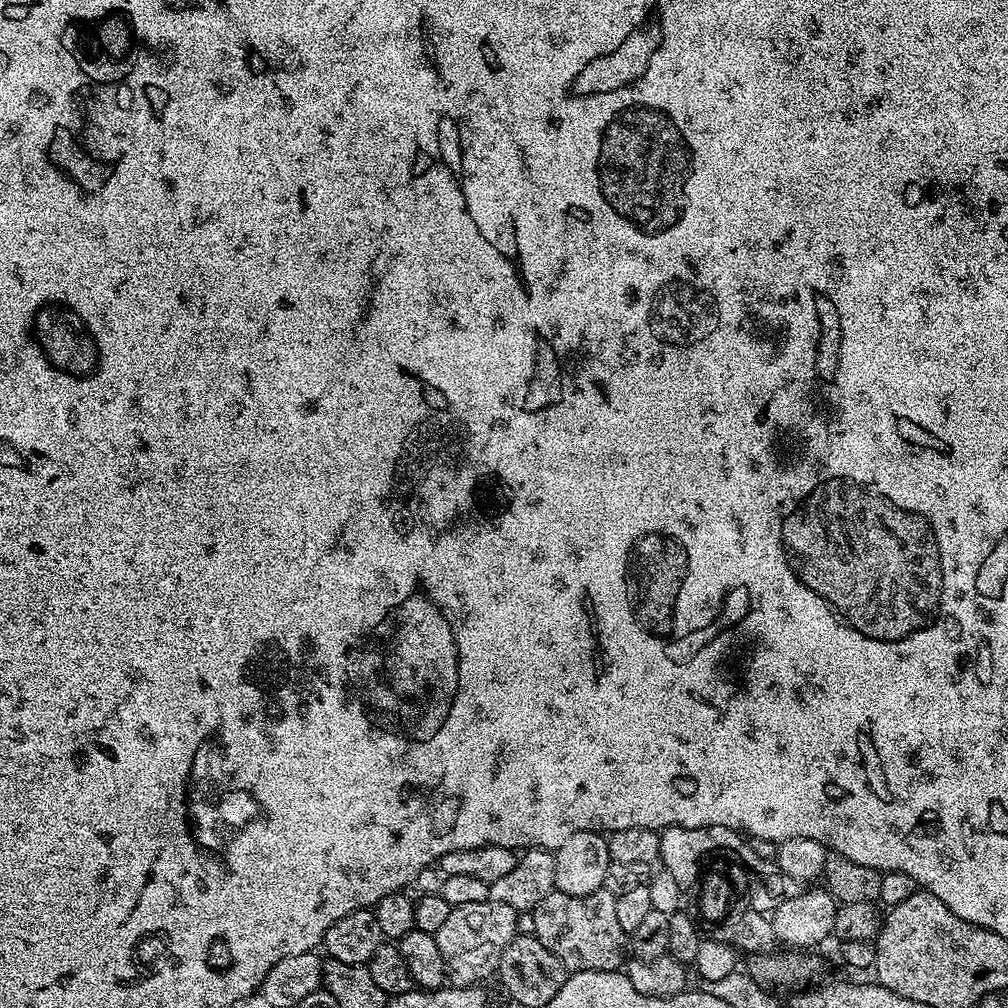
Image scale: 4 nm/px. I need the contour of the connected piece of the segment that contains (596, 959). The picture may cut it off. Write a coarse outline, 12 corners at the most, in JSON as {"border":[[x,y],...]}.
{"border":[[546,894],[531,931],[574,972],[618,972],[616,896]]}

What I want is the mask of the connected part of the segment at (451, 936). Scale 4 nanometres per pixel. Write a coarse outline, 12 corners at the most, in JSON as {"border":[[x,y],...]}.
{"border":[[489,899],[452,909],[435,935],[451,987],[499,969],[518,935]]}

